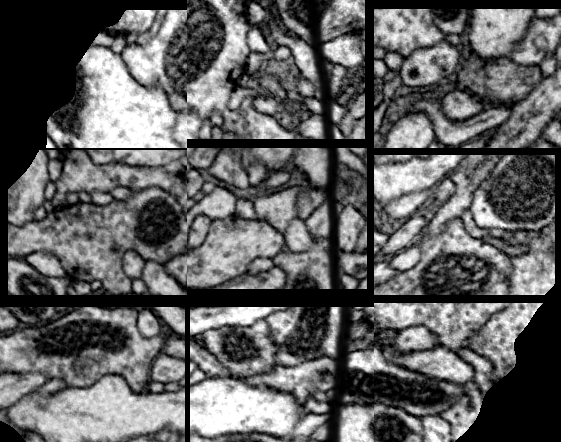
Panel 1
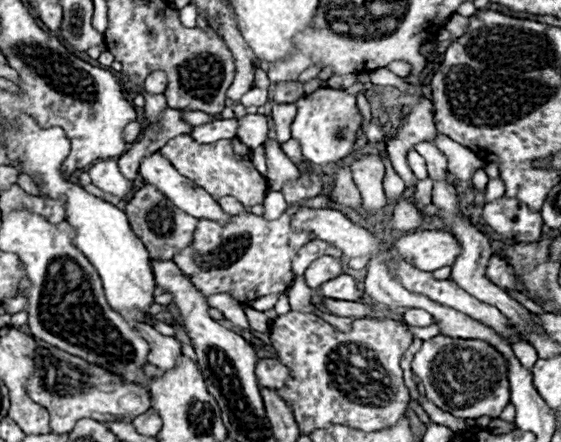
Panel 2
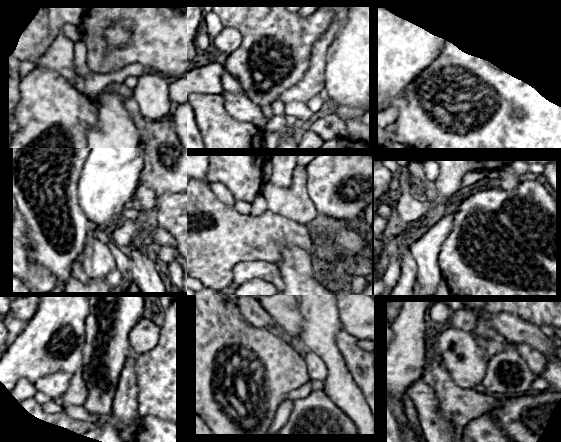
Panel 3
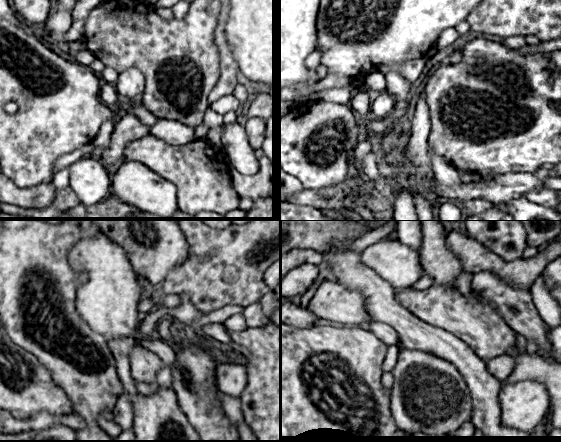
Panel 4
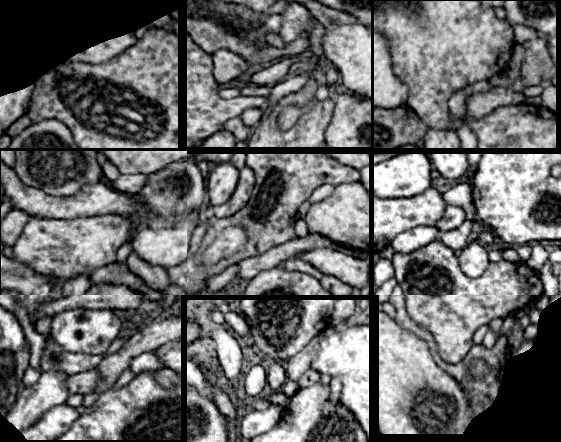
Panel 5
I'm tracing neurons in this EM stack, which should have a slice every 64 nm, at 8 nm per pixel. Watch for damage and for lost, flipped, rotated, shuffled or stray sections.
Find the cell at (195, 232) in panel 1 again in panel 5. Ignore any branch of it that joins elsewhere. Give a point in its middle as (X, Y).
(409, 241)

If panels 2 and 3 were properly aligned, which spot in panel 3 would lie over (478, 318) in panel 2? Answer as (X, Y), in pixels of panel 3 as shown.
(368, 403)

